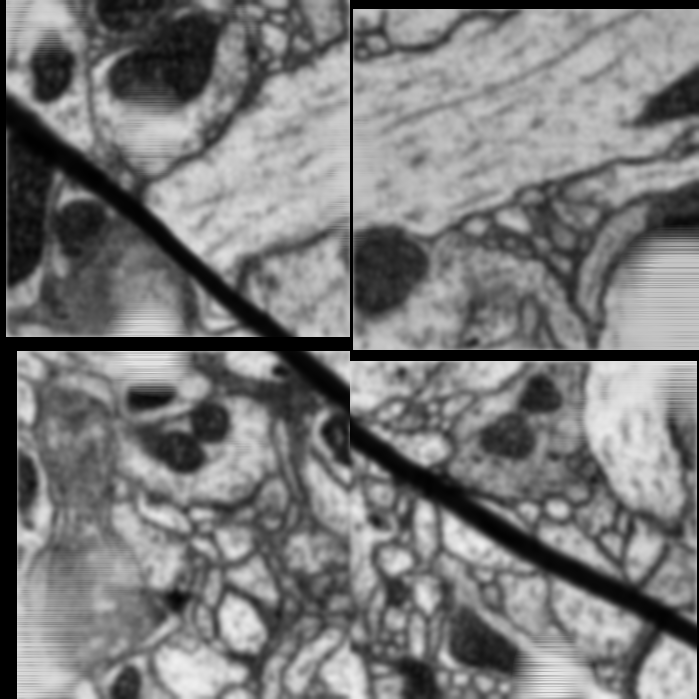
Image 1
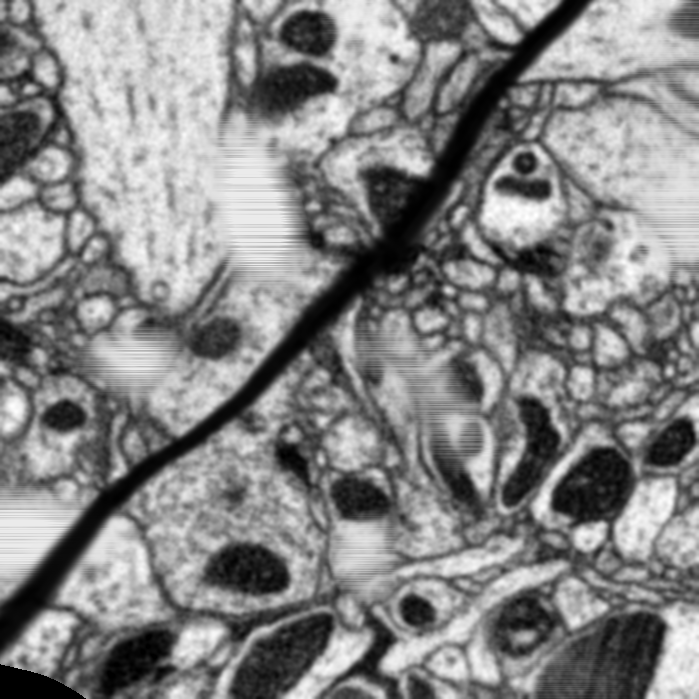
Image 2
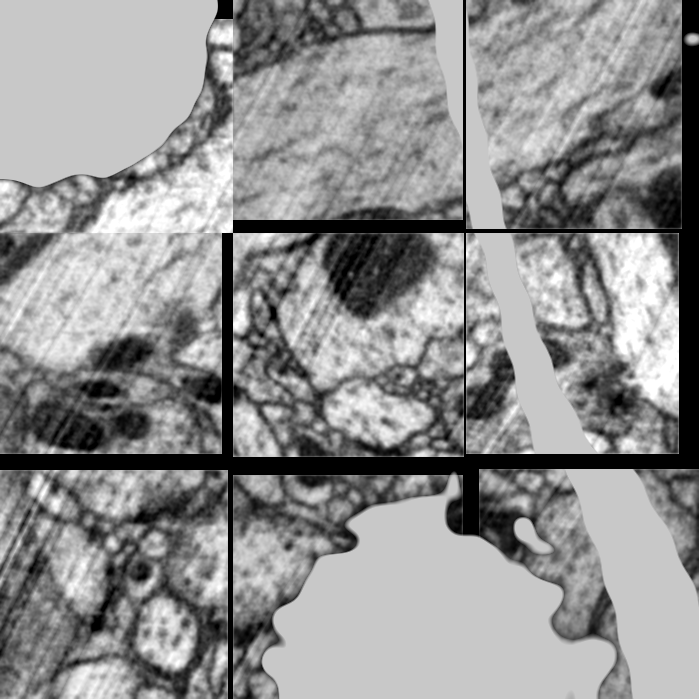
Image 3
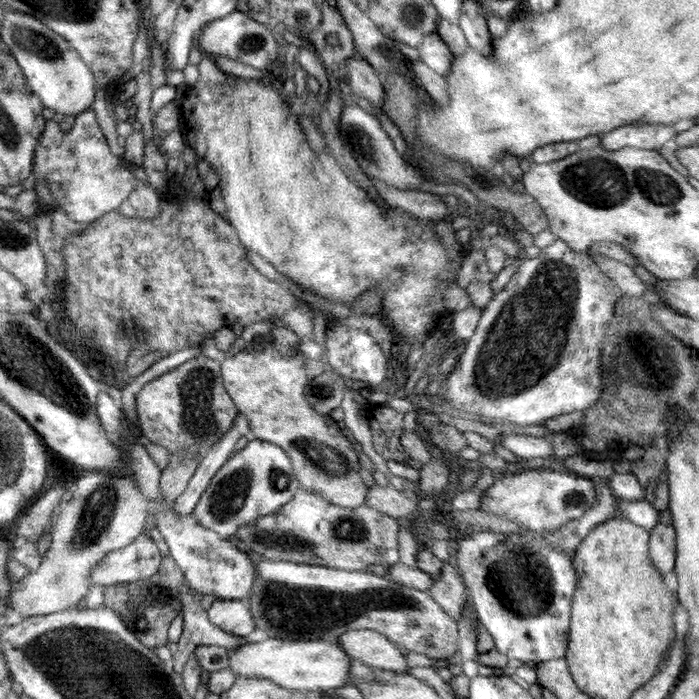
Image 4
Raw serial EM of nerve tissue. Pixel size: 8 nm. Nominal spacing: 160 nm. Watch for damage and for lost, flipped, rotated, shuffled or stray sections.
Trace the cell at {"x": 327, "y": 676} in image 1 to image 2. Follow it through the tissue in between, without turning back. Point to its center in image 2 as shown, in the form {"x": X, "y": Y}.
{"x": 696, "y": 428}

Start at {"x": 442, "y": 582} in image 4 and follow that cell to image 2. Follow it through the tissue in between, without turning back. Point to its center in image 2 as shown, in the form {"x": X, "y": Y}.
{"x": 610, "y": 347}

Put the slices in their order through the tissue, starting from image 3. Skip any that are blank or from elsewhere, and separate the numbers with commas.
3, 1, 2, 4

